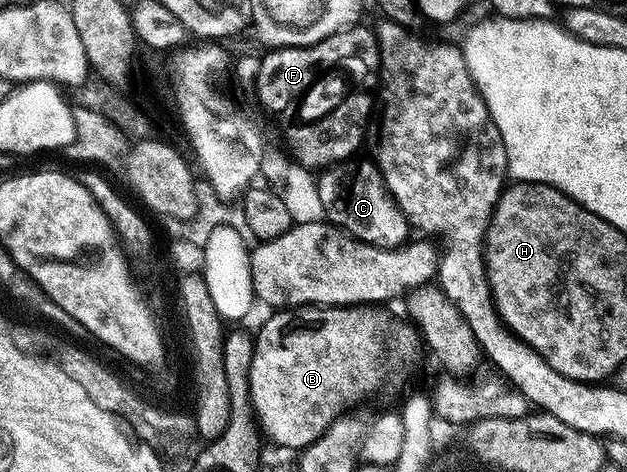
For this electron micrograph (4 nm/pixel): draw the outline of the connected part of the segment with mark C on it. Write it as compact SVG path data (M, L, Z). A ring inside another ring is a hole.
M371 161L357 162L334 164L318 176L317 187L325 217L329 223L364 243L385 249L402 246L411 233L405 214L386 189L376 164Z

